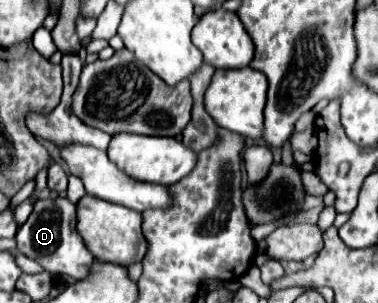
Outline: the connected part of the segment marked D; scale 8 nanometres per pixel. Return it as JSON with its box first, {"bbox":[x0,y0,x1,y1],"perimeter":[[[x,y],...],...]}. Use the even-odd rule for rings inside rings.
{"bbox":[16,197,94,279],"perimeter":[[[66,197],[36,201],[28,221],[16,233],[16,243],[26,257],[42,265],[42,269],[52,275],[70,275],[80,279],[94,261],[92,253],[86,249],[82,237],[76,231],[76,207]]]}

